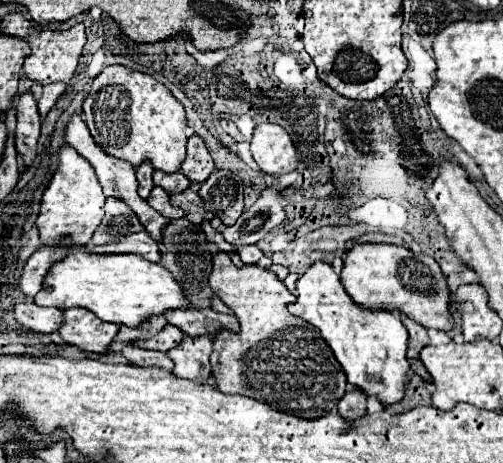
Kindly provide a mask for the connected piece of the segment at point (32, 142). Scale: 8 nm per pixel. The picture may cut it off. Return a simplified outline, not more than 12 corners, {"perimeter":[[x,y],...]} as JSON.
{"perimeter":[[32,93],[16,101],[16,151],[22,165],[36,157],[40,115]]}

